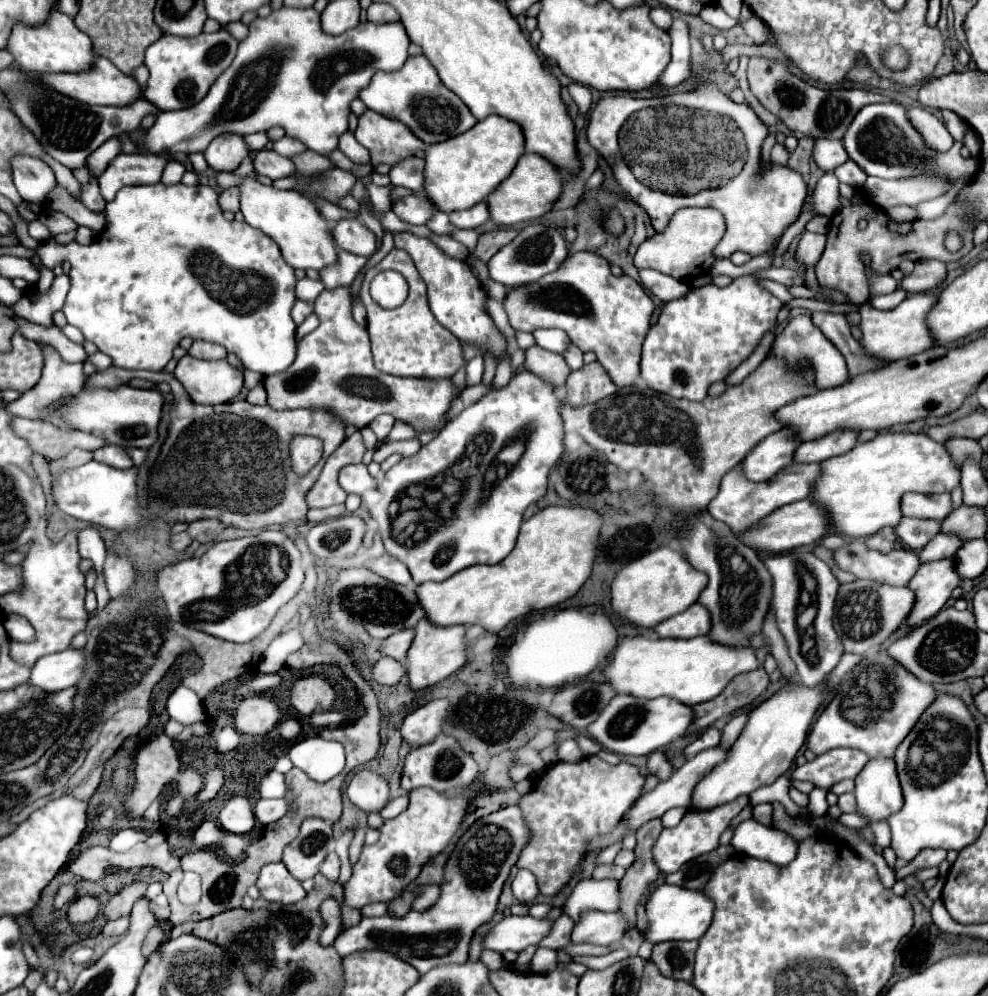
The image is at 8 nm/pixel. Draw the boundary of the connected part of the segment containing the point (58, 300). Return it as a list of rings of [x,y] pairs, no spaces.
[[[56,276],[52,282],[50,292],[40,294],[36,300],[30,300],[28,296],[22,296],[14,306],[14,314],[26,318],[28,322],[42,324],[42,326],[52,326],[52,314],[64,306],[66,294],[70,290],[70,280],[68,276]]]

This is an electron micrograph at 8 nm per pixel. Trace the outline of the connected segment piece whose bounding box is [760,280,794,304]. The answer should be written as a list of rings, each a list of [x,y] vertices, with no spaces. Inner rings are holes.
[[[762,280],[760,284],[762,284],[768,292],[772,292],[776,298],[780,298],[784,304],[788,304],[788,302],[792,302],[792,300],[794,300],[794,296],[790,294],[790,290],[788,290],[786,286],[778,284],[778,282],[772,282],[772,280]]]

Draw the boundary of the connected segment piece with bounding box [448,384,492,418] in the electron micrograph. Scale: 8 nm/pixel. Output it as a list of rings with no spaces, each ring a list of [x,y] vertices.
[[[476,384],[476,386],[468,386],[468,388],[464,388],[464,392],[460,394],[460,398],[454,400],[454,404],[452,404],[448,416],[452,418],[452,416],[460,414],[464,408],[472,406],[476,400],[480,400],[480,398],[482,398],[484,394],[488,394],[490,390],[492,390],[492,384],[490,384],[490,386],[486,386],[486,384]]]

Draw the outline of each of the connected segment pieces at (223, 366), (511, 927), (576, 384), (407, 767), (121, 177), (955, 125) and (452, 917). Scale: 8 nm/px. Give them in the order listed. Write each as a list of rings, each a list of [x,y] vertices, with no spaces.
[[[190,354],[178,360],[174,376],[198,404],[224,404],[244,386],[244,374],[226,360],[196,360]]]
[[[508,916],[488,930],[482,938],[484,950],[504,954],[508,950],[522,952],[530,944],[538,944],[548,932],[552,922],[536,920],[532,916]]]
[[[592,362],[574,370],[566,380],[566,402],[572,408],[580,408],[584,404],[596,404],[598,400],[614,394],[618,388],[600,366],[600,362]]]
[[[438,734],[436,740],[432,740],[430,744],[412,748],[408,752],[406,762],[404,762],[404,772],[402,772],[402,788],[406,792],[410,792],[414,788],[428,786],[438,792],[446,792],[450,788],[468,786],[476,778],[476,774],[478,774],[478,764],[474,762],[474,758],[470,754],[466,754],[462,750],[458,740],[448,734]]]
[[[120,154],[114,158],[114,164],[106,168],[100,182],[102,196],[112,202],[116,192],[124,186],[136,186],[136,184],[156,184],[162,178],[166,158],[154,156],[154,154]]]
[[[942,112],[944,114],[944,124],[948,128],[948,132],[952,134],[954,140],[962,140],[964,138],[964,130],[966,130],[966,124],[960,116],[954,116],[954,112]]]
[[[518,806],[502,808],[474,822],[458,840],[446,868],[442,896],[426,912],[408,912],[404,918],[380,916],[362,918],[356,926],[342,930],[334,942],[336,952],[344,958],[356,950],[388,950],[412,964],[420,974],[440,964],[462,964],[468,960],[468,946],[474,930],[492,920],[502,886],[518,862],[522,850],[528,846],[530,830]]]

